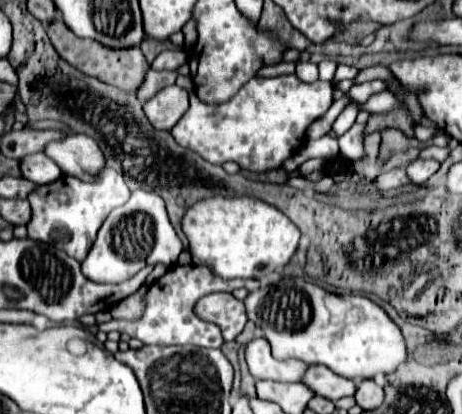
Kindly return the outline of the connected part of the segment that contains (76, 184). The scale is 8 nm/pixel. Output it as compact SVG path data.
M105 168L97 182L81 182L73 176L63 176L51 184L39 186L39 190L29 196L33 216L27 224L27 236L31 240L57 246L59 250L65 250L65 254L81 262L93 246L103 220L113 208L123 206L129 200L129 194L131 192L123 176L113 168Z

